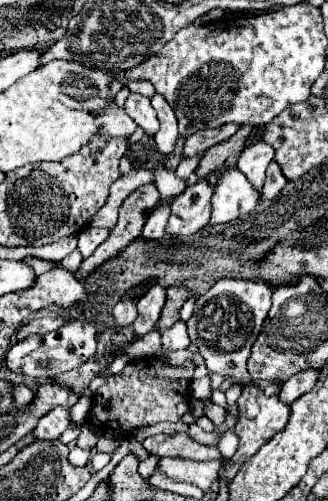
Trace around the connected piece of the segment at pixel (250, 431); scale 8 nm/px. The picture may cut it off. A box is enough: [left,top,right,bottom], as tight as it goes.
[220,381,290,479]

